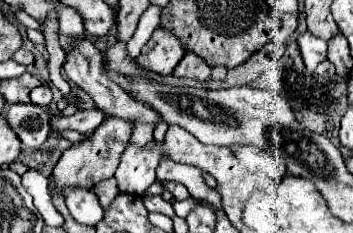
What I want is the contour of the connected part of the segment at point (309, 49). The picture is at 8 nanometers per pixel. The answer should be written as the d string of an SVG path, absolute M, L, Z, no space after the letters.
M307 31L307 33L299 35L297 43L299 43L301 55L303 55L303 61L309 69L309 73L313 73L319 63L327 61L327 41L323 41L323 39L319 39Z

